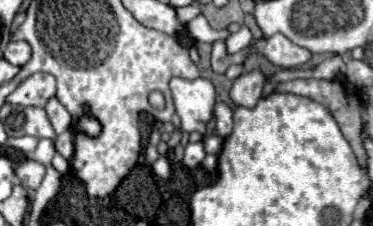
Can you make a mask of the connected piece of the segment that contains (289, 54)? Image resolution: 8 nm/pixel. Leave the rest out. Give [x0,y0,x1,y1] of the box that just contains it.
[255,34,311,68]

